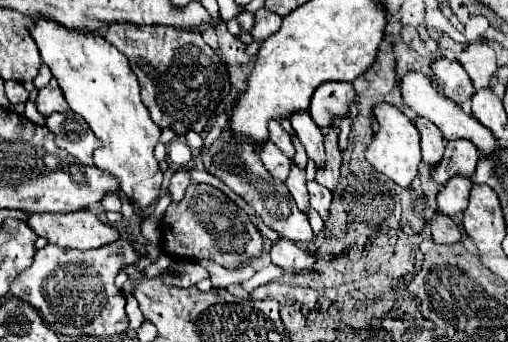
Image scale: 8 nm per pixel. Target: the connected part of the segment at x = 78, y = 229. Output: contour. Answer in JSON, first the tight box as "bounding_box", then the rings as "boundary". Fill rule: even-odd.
{"bounding_box":[28,208,120,250],"boundary":[[[88,208],[68,214],[30,214],[28,226],[60,248],[86,250],[86,246],[104,246],[120,238],[116,228],[104,224]]]}

